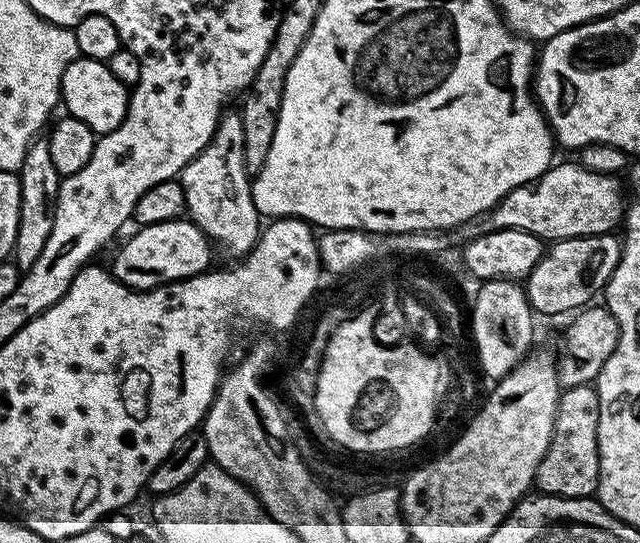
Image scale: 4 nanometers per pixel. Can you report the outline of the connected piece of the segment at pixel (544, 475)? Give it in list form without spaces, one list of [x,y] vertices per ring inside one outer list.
[[[596,386],[566,387],[557,402],[557,416],[547,453],[537,467],[535,487],[540,494],[557,495],[561,499],[584,499],[597,490],[599,477],[599,397]]]

